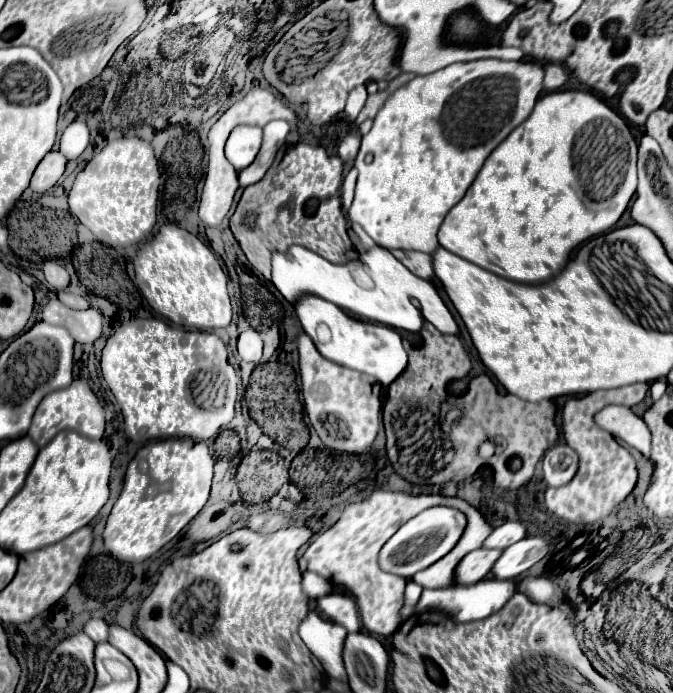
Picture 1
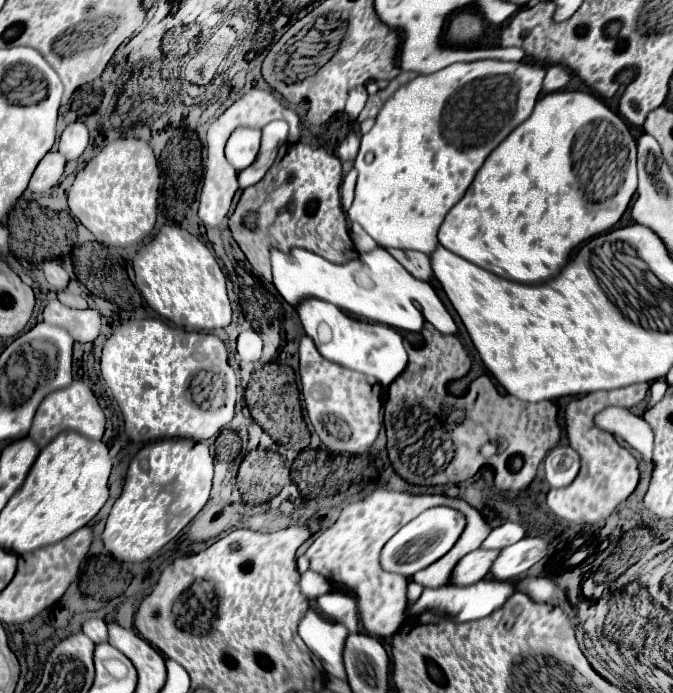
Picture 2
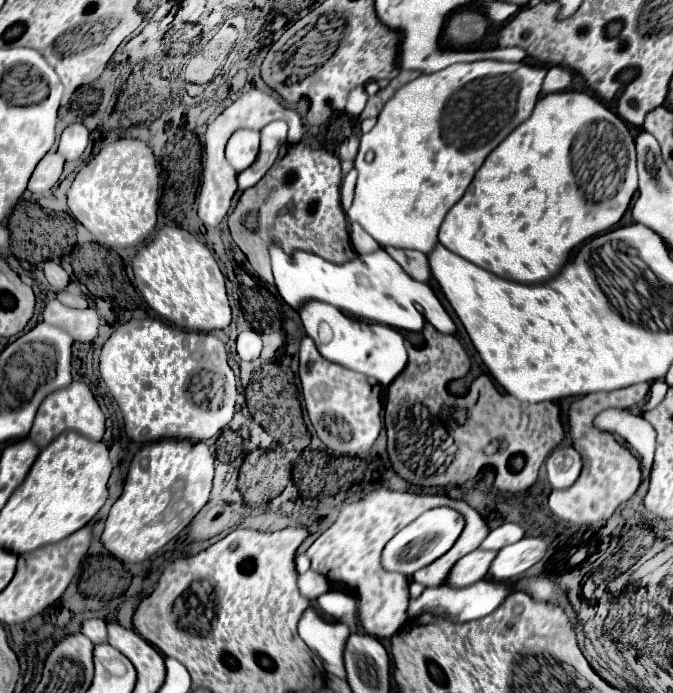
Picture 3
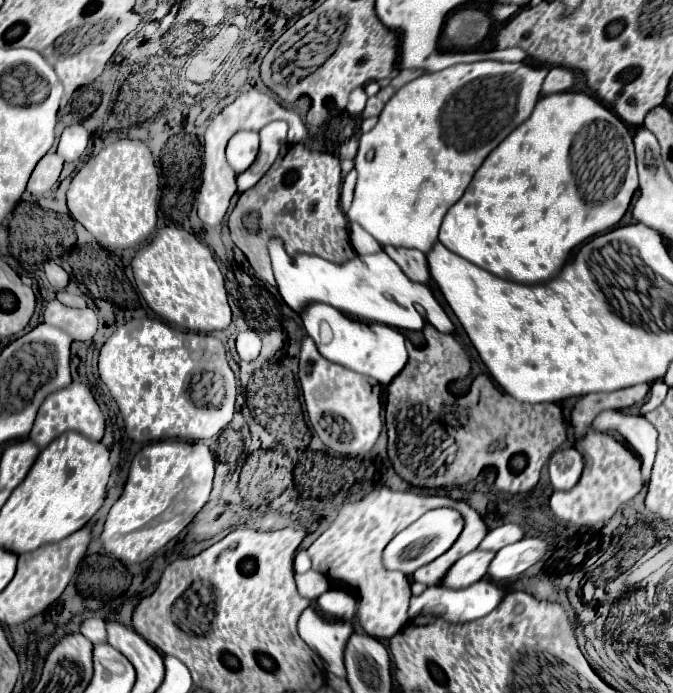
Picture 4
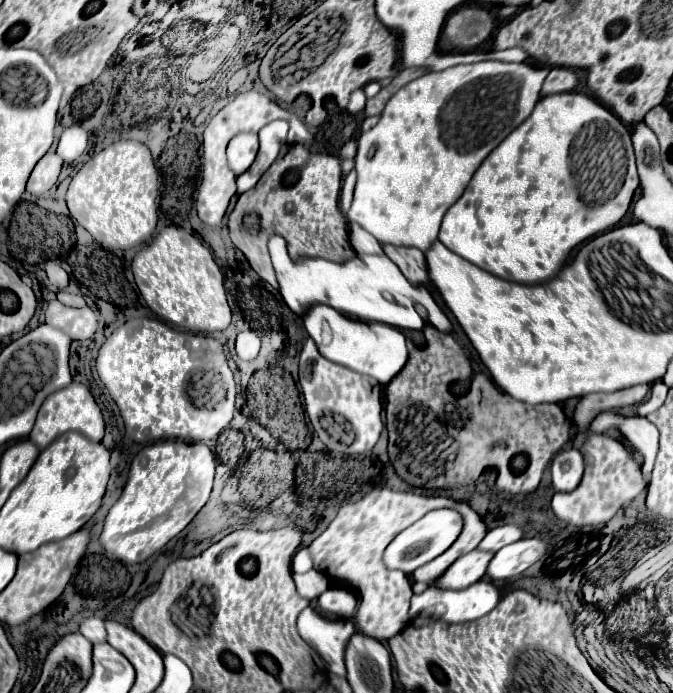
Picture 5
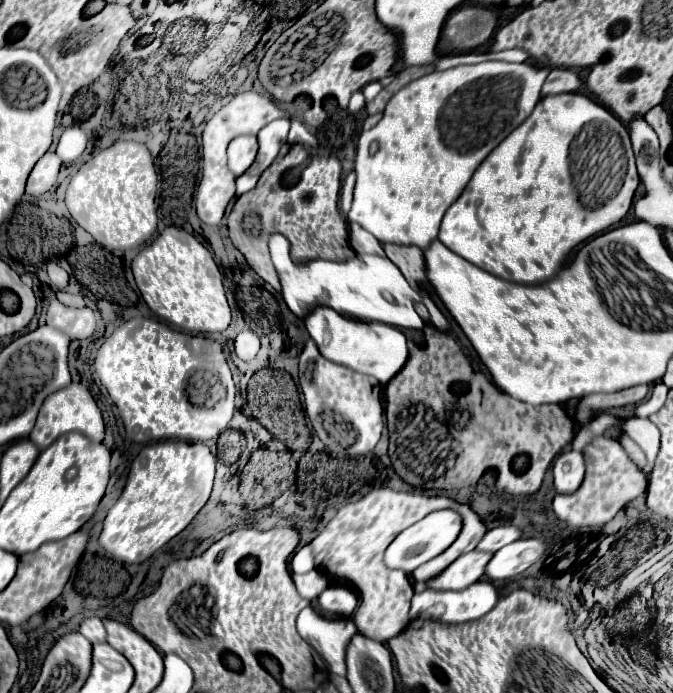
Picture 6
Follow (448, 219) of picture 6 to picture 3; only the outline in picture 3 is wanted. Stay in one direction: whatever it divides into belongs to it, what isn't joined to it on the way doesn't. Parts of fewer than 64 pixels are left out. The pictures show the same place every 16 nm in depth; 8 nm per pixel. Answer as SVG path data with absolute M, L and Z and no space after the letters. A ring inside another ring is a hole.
M558 92L542 96L532 116L490 152L462 200L448 210L438 234L440 244L468 262L512 282L540 284L556 276L578 244L618 224L638 188L634 144L628 140L628 180L624 180L620 196L616 196L616 200L608 200L608 204L584 204L584 200L580 200L576 180L572 180L572 172L568 172L568 144L572 144L576 128L580 128L580 124L588 124L588 120L616 120L616 114L586 92Z

